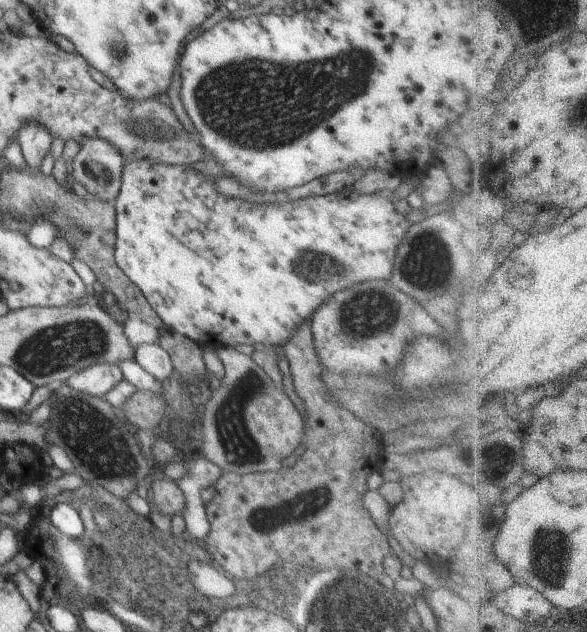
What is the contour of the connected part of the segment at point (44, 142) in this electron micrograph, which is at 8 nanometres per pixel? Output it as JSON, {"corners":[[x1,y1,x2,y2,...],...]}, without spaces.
{"corners":[[25,121,19,128,16,138,22,148,26,165,39,170,41,161,47,157,53,136,50,130,37,121]]}

